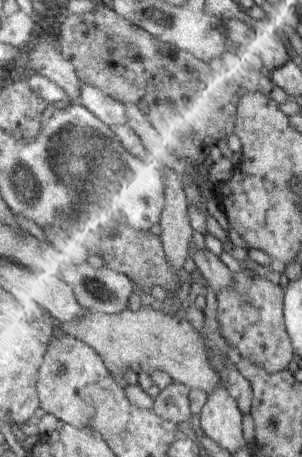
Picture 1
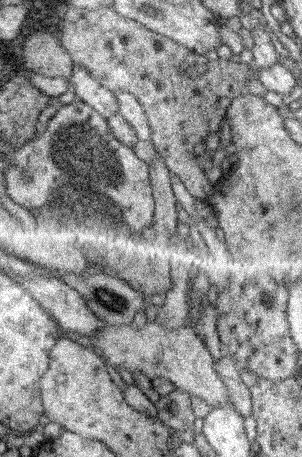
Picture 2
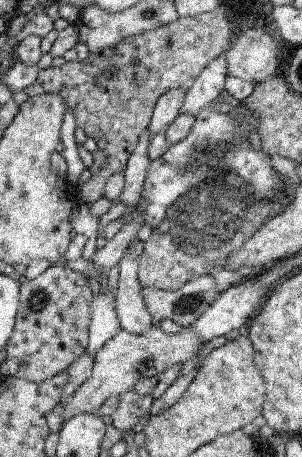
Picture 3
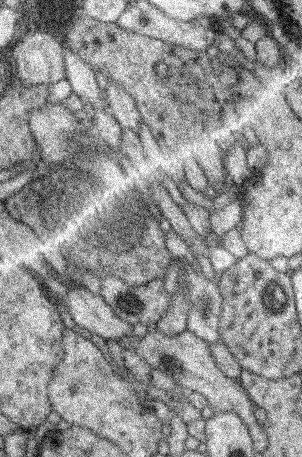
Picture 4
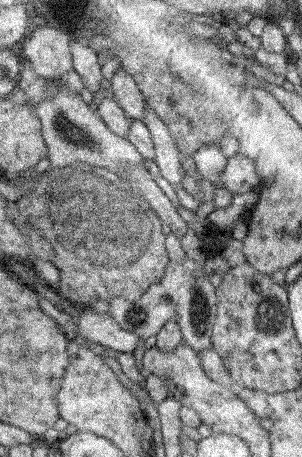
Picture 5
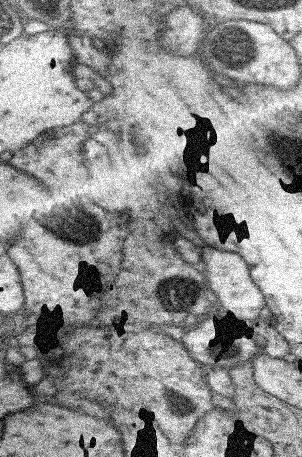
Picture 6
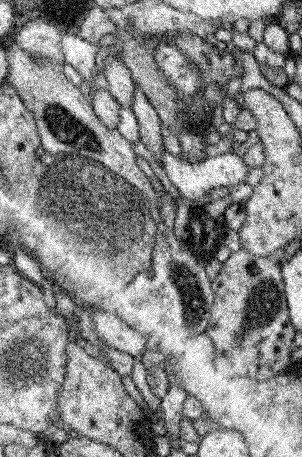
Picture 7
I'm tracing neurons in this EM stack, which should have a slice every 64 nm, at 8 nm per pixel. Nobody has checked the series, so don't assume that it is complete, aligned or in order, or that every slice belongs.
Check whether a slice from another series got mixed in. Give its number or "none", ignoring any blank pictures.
6

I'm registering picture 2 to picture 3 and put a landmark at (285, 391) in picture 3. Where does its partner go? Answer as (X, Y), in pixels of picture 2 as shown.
(22, 392)

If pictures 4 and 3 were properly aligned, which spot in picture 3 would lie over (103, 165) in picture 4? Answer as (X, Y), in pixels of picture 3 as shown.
(191, 159)

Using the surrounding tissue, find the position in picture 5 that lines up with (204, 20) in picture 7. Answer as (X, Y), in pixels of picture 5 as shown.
(205, 19)

